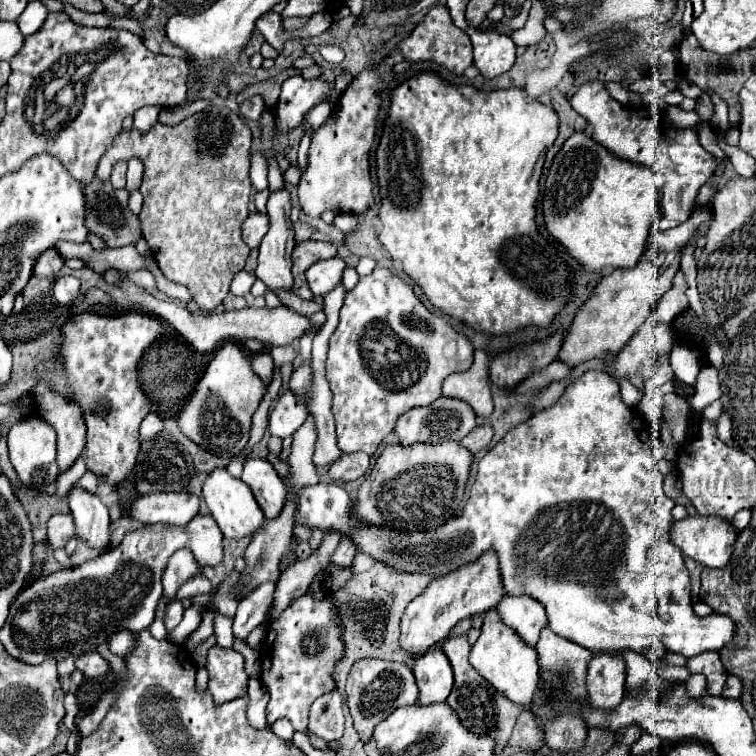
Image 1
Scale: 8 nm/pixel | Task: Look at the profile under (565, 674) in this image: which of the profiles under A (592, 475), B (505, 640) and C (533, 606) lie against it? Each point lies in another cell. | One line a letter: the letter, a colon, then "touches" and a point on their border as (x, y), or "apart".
A: touches (570, 640)
B: touches (538, 664)
C: touches (539, 635)

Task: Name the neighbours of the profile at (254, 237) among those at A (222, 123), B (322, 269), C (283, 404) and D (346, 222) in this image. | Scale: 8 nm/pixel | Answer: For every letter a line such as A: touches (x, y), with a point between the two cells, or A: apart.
A: touches (241, 232)
B: apart
C: apart
D: apart

